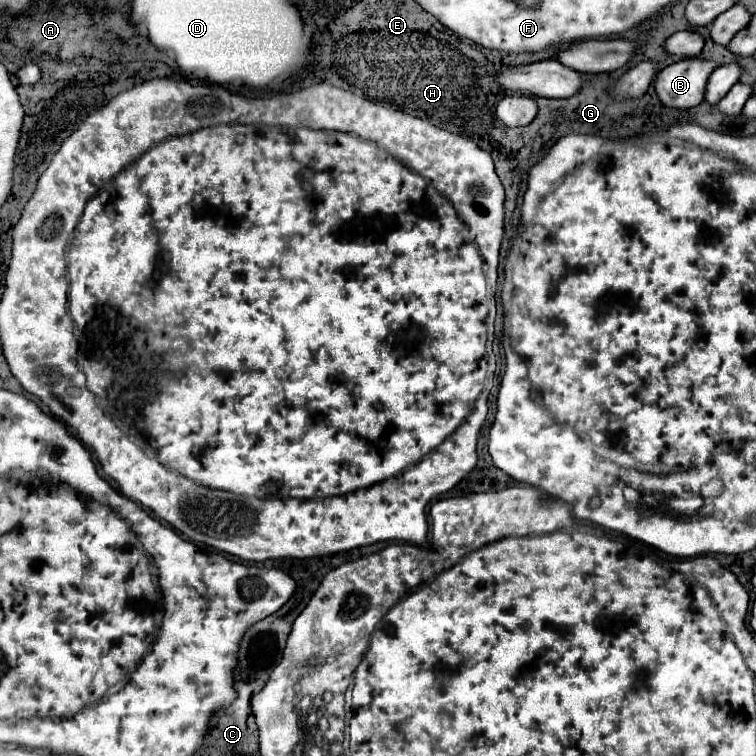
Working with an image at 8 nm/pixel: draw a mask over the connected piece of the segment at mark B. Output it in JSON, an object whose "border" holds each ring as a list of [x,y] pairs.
{"border":[[[684,58],[658,72],[654,88],[664,106],[692,108],[704,102],[708,76],[716,68],[714,62],[702,58]]]}

